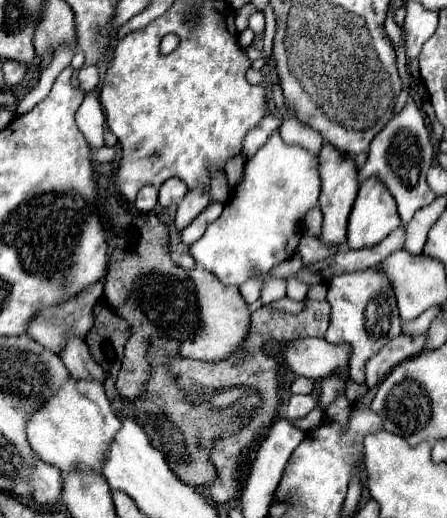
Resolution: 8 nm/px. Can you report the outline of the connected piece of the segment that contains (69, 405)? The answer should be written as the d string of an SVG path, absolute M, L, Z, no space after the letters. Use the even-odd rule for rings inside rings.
M68 381L64 389L40 409L40 413L32 415L26 433L36 455L44 463L56 465L62 473L68 473L74 467L102 473L106 453L120 427L122 423L106 399L102 385L90 381Z

